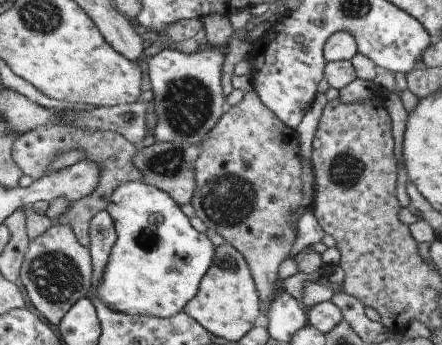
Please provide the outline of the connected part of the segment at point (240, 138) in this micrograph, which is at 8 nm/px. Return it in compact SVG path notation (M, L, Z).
M247 90L239 103L226 106L215 127L200 144L200 152L194 162L194 181L195 189L190 204L195 216L207 229L217 233L243 257L257 291L261 322L265 324L264 319L267 317L265 313L271 303L278 266L286 259L296 239L296 233L289 225L291 219L289 213L296 211L301 204L298 135L263 106L255 92Z

